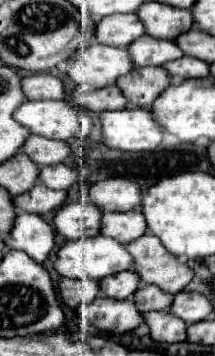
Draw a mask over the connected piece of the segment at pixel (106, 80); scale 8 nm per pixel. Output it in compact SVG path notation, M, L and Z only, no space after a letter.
M93 42L89 48L77 50L71 60L73 68L69 70L69 76L77 84L87 84L89 88L113 86L117 78L135 68L127 48L115 48L97 42Z

